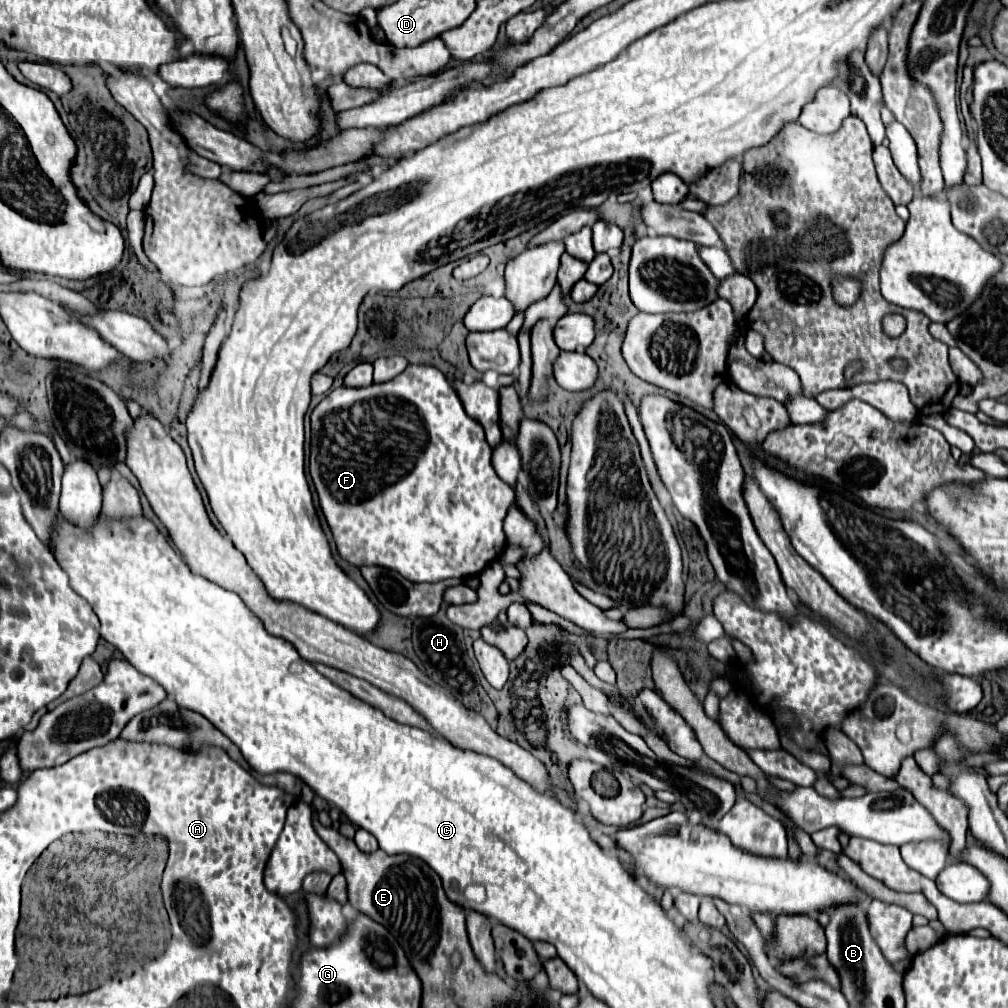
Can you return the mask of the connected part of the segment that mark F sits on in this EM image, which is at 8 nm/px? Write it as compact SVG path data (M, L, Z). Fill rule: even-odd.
M410 364L402 374L398 374L394 380L382 382L382 384L370 384L364 388L348 388L340 386L332 390L310 414L310 476L318 492L320 508L324 512L324 518L330 526L332 538L336 542L338 554L352 566L380 566L388 570L400 572L410 582L440 582L446 578L468 578L480 574L490 562L498 560L506 546L506 534L502 530L504 518L508 514L508 508L514 504L514 488L508 486L498 478L498 474L492 468L492 448L488 446L484 438L482 426L470 418L458 394L450 386L450 382L444 378L444 374L434 366L422 366L422 364Z

